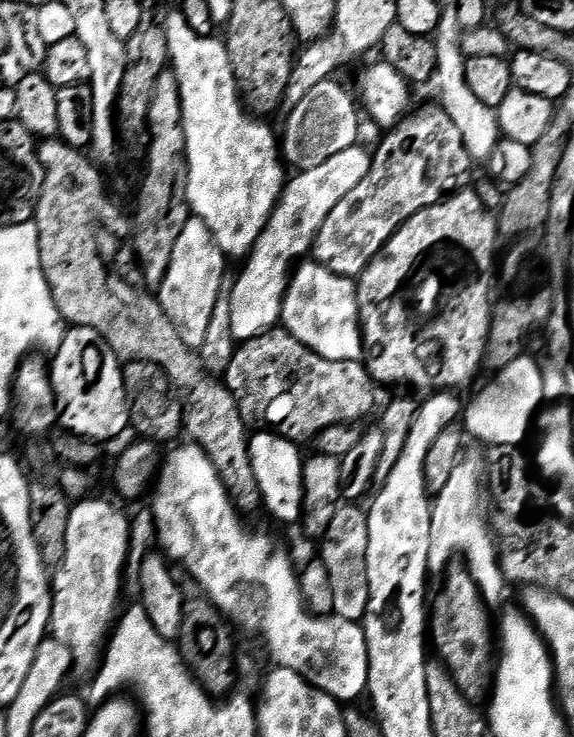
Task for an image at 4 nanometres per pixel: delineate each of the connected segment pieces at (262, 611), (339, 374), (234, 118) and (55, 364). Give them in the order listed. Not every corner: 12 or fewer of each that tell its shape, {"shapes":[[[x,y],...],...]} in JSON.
{"shapes":[[[172,451],[161,546],[233,625],[336,701],[368,691],[363,627],[317,616],[210,457]],[[287,330],[245,340],[223,383],[287,440],[365,419],[378,385]],[[166,23],[188,205],[247,257],[284,193],[223,39]],[[93,328],[51,357],[58,424],[105,442],[130,428],[122,361]]]}

